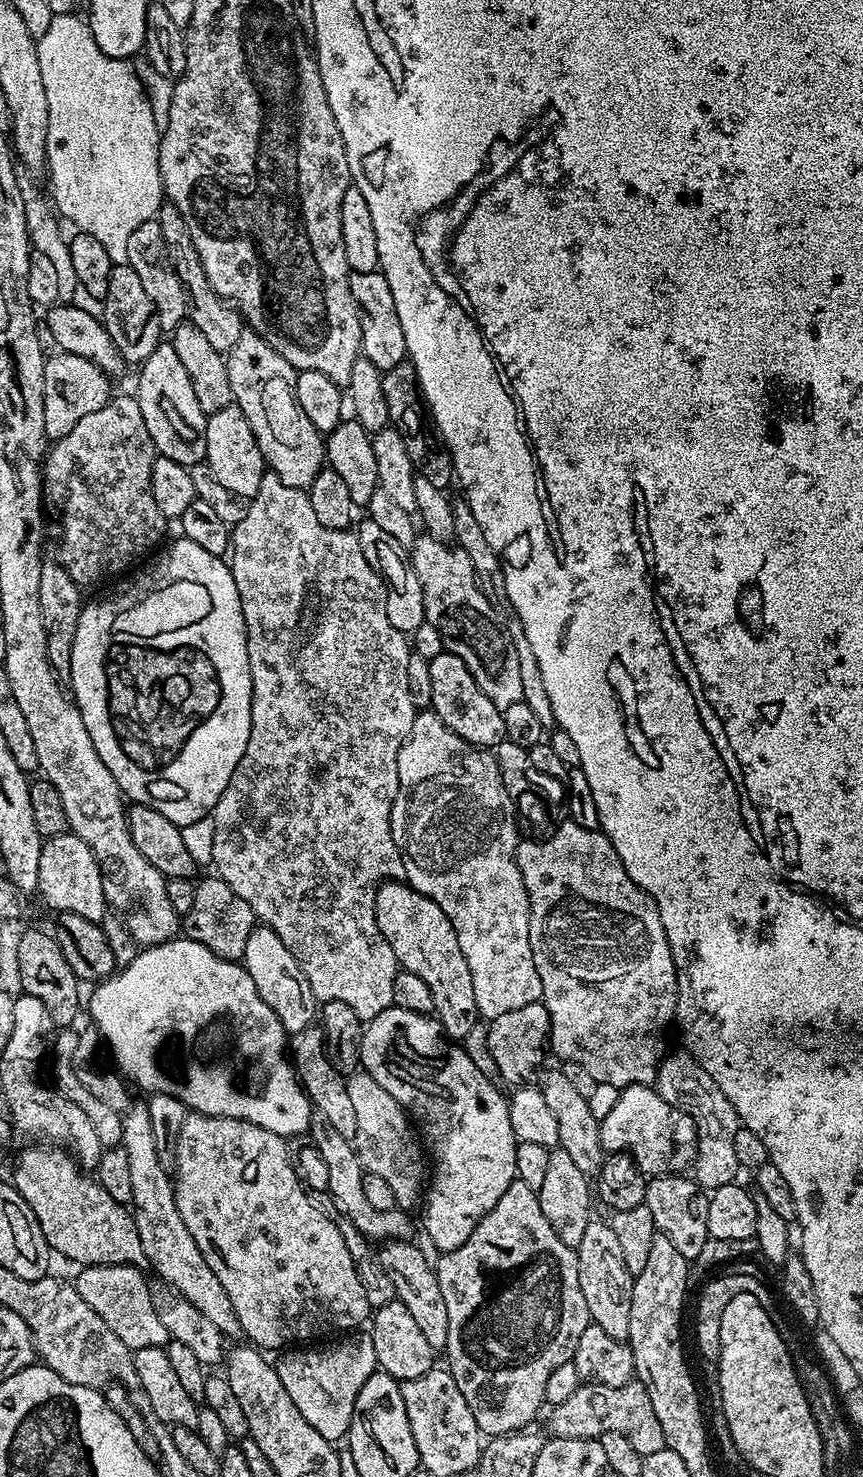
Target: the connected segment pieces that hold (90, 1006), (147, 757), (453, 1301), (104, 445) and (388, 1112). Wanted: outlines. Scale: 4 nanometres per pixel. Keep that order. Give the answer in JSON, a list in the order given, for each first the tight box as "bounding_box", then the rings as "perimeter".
[{"bounding_box":[86,938,314,1138],"perimeter":[[[173,938],[165,940],[162,944],[154,944],[137,951],[134,962],[123,965],[115,974],[106,980],[101,980],[95,985],[92,997],[87,997],[86,1012],[92,1015],[91,1023],[102,1037],[103,1043],[108,1043],[108,1048],[112,1051],[112,1056],[116,1059],[115,1067],[119,1075],[125,1081],[137,1084],[144,1092],[165,1092],[168,1096],[173,1096],[185,1109],[202,1116],[225,1116],[226,1118],[238,1118],[250,1122],[254,1126],[262,1126],[274,1134],[285,1138],[300,1136],[309,1131],[314,1115],[314,1109],[307,1094],[304,1093],[303,1086],[300,1085],[300,1077],[296,1074],[296,1069],[290,1063],[286,1055],[286,1033],[282,1022],[278,1022],[278,1014],[262,1002],[258,994],[258,986],[254,986],[254,978],[245,970],[243,963],[235,960],[223,960],[218,958],[206,946],[187,938]]]},{"bounding_box":[70,538,252,826],"perimeter":[[[177,538],[153,564],[146,565],[125,588],[120,588],[101,600],[87,601],[78,618],[78,634],[74,634],[70,683],[76,709],[82,714],[82,722],[86,722],[86,730],[90,734],[90,742],[94,742],[94,750],[98,750],[98,758],[106,762],[106,770],[114,774],[114,782],[118,782],[121,793],[132,804],[150,806],[178,826],[198,822],[198,818],[209,815],[218,798],[222,798],[222,790],[226,790],[230,774],[234,774],[238,762],[242,762],[242,754],[246,754],[246,742],[250,742],[252,679],[248,639],[242,602],[238,586],[234,586],[231,567],[221,557],[202,550],[202,546]]]},{"bounding_box":[434,1178,590,1437],"perimeter":[[[517,1178],[498,1198],[498,1206],[474,1226],[474,1234],[462,1246],[439,1253],[438,1259],[434,1267],[449,1319],[448,1372],[458,1382],[458,1390],[462,1390],[462,1398],[466,1398],[466,1406],[470,1406],[470,1414],[474,1414],[474,1422],[485,1437],[519,1433],[529,1427],[540,1407],[545,1407],[544,1391],[550,1374],[572,1359],[578,1338],[590,1322],[586,1298],[578,1286],[576,1249],[554,1234],[554,1226],[542,1214],[538,1193]]]},{"bounding_box":[42,395,166,584],"perimeter":[[[113,395],[102,410],[86,414],[66,438],[47,449],[42,465],[45,497],[60,508],[60,556],[58,562],[76,584],[96,584],[104,575],[124,572],[139,556],[144,556],[164,536],[166,517],[154,503],[150,474],[158,455],[150,430],[146,430],[145,405],[135,395]]]},{"bounding_box":[347,1070,426,1210],"perimeter":[[[363,1070],[348,1076],[347,1081],[358,1121],[358,1130],[352,1143],[360,1164],[365,1172],[379,1174],[385,1179],[394,1193],[397,1208],[412,1210],[416,1203],[416,1207],[421,1203],[422,1193],[426,1188],[426,1164],[424,1168],[424,1160],[420,1157],[422,1144],[405,1105],[398,1103],[386,1090],[382,1090],[382,1086],[378,1086],[378,1082],[374,1082],[374,1078],[370,1078]]]}]

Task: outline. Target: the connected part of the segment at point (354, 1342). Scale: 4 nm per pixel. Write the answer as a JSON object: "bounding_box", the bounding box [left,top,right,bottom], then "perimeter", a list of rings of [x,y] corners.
{"bounding_box":[274,1334,378,1442],"perimeter":[[[360,1334],[349,1335],[344,1338],[349,1338],[349,1340],[344,1340],[341,1344],[328,1344],[325,1348],[308,1346],[305,1347],[308,1348],[305,1352],[285,1351],[281,1355],[285,1356],[280,1361],[277,1359],[274,1364],[278,1378],[282,1378],[282,1386],[286,1386],[286,1394],[290,1394],[290,1402],[294,1402],[294,1406],[298,1406],[298,1414],[302,1414],[302,1418],[306,1418],[306,1422],[310,1422],[310,1426],[314,1426],[314,1430],[318,1430],[318,1434],[322,1434],[322,1438],[333,1442],[343,1441],[347,1437],[348,1427],[354,1414],[354,1402],[358,1398],[358,1390],[362,1390],[362,1386],[366,1386],[366,1378],[370,1378],[370,1374],[377,1371],[378,1368],[371,1335],[356,1335]]]}

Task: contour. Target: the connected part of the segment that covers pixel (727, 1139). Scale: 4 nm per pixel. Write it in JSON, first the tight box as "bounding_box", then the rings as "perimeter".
{"bounding_box":[654,1050,742,1190],"perimeter":[[[687,1050],[680,1052],[669,1051],[660,1062],[660,1069],[654,1081],[656,1093],[658,1093],[666,1103],[672,1108],[677,1108],[679,1112],[684,1112],[696,1124],[696,1159],[694,1161],[694,1179],[701,1188],[711,1190],[718,1186],[726,1186],[741,1175],[742,1169],[734,1151],[734,1134],[738,1134],[741,1128],[739,1118],[736,1116],[734,1106],[726,1094],[722,1094],[722,1089],[718,1087],[718,1082],[702,1070],[702,1066]]]}

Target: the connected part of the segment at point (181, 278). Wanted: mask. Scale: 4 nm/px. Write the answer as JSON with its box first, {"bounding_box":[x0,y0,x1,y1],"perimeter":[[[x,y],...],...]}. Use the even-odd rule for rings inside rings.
{"bounding_box":[158,202,246,354],"perimeter":[[[167,202],[161,204],[158,219],[162,226],[162,234],[166,238],[168,257],[172,259],[172,265],[178,274],[178,282],[182,282],[182,290],[186,290],[187,323],[198,326],[198,330],[202,330],[202,335],[214,345],[214,350],[227,354],[234,346],[234,342],[238,342],[238,338],[246,331],[239,308],[222,299],[214,290],[214,286],[210,286],[210,278],[206,278],[206,270],[202,270],[198,250],[194,250],[190,230],[186,230],[186,221],[182,219],[182,214],[178,214],[176,207]]]}

